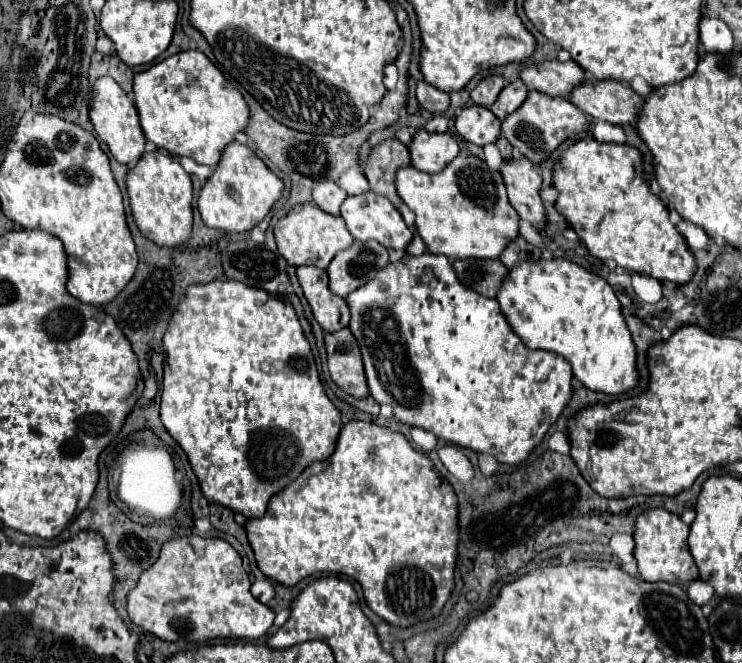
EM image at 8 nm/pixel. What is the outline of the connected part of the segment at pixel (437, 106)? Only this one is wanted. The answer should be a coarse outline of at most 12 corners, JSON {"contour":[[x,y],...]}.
{"contour":[[418,82],[416,96],[428,112],[444,114],[450,94]]}

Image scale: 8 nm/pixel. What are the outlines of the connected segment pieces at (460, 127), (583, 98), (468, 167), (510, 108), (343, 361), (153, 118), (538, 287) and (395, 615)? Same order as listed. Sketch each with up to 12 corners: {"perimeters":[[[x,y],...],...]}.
{"perimeters":[[[482,106],[456,116],[456,132],[484,146],[500,138],[500,120]],[[588,78],[570,100],[586,116],[636,124],[644,98],[628,84]],[[458,156],[396,190],[432,254],[500,258],[520,238],[500,172]],[[522,80],[510,82],[490,110],[504,120],[528,98]],[[348,328],[326,334],[328,370],[354,398],[370,396]],[[200,50],[134,76],[148,140],[216,168],[250,124]],[[564,258],[520,262],[496,300],[528,348],[586,388],[638,386],[612,286]],[[348,422],[248,520],[258,568],[362,584],[398,628],[454,590],[458,498]]]}

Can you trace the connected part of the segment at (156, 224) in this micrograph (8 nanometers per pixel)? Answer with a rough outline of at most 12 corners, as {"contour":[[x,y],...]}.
{"contour":[[158,150],[128,172],[142,234],[172,248],[192,236],[192,180]]}

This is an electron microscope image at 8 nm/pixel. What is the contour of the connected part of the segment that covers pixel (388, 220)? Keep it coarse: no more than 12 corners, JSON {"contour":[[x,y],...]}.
{"contour":[[374,192],[342,204],[360,242],[406,252],[412,230],[388,198]]}

